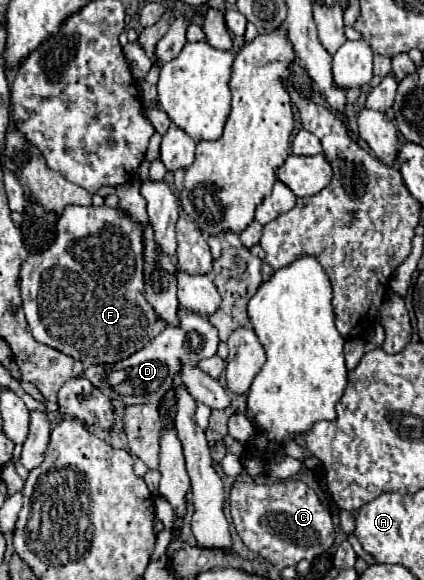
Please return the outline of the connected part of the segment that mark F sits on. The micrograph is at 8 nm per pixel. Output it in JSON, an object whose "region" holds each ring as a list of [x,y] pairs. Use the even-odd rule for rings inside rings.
{"region":[[[140,181],[124,183],[118,187],[120,209],[80,207],[68,205],[58,221],[58,235],[50,249],[30,255],[22,263],[20,291],[26,321],[38,343],[54,347],[88,365],[118,363],[138,349],[142,349],[154,337],[154,325],[158,321],[152,305],[144,297],[142,277],[142,231],[146,227],[146,205],[140,197]]]}

